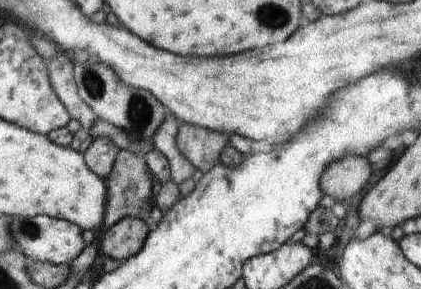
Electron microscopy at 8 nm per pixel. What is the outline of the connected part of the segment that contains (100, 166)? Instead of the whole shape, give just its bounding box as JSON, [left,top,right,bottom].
[83,138,119,181]

